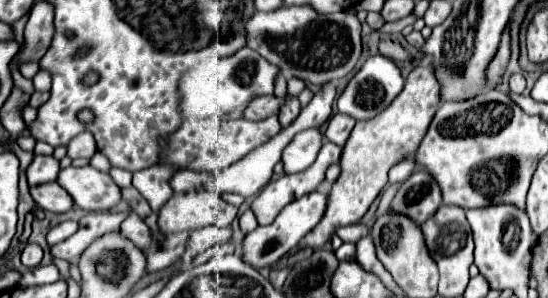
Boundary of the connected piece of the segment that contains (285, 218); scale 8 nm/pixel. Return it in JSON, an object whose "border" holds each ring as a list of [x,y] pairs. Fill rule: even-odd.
{"border":[[[309,192],[305,194],[303,198],[287,204],[279,216],[275,218],[275,222],[267,224],[267,226],[257,226],[253,232],[249,232],[245,238],[243,238],[243,252],[241,252],[241,260],[249,266],[253,266],[255,270],[261,270],[261,268],[271,268],[285,252],[289,252],[293,246],[299,244],[299,240],[309,232],[313,230],[319,220],[323,218],[325,214],[325,204],[327,204],[327,194],[321,194],[321,192]]]}

